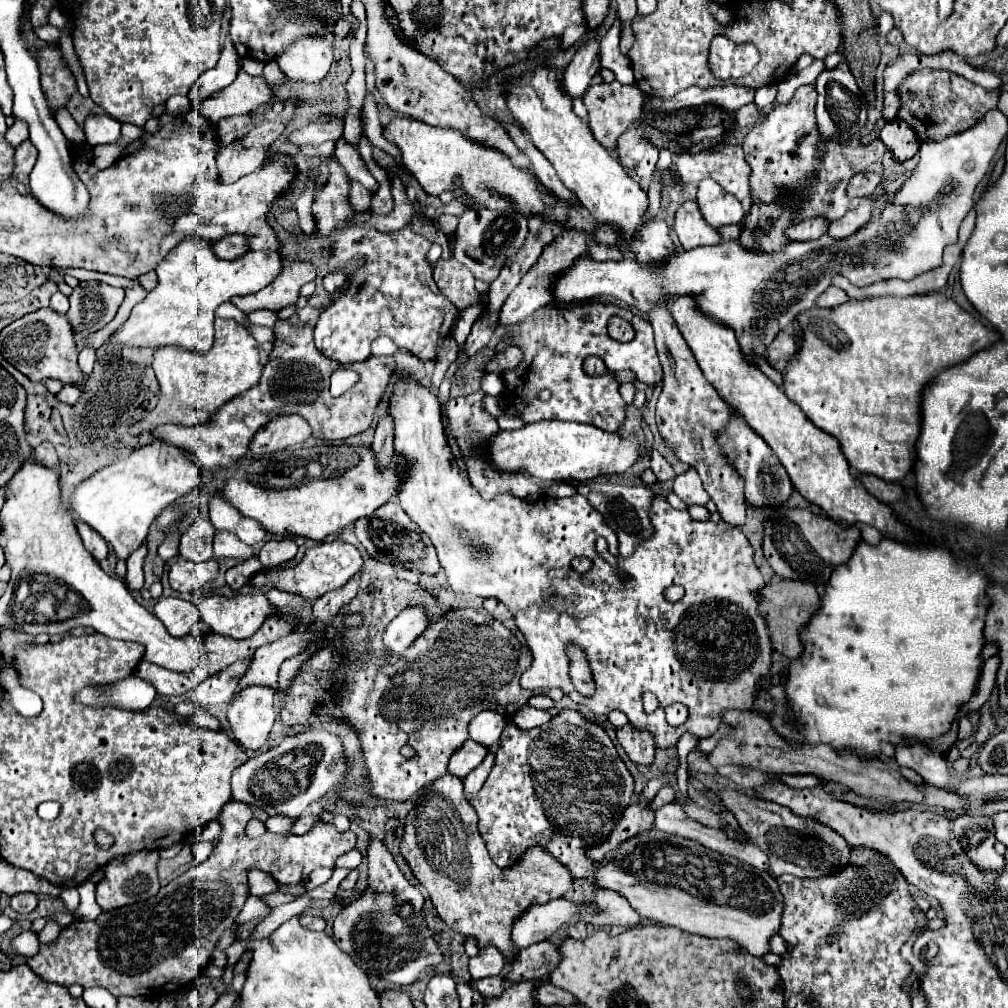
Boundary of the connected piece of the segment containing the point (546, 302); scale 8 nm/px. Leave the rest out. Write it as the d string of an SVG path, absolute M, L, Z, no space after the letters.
M564 230L560 236L556 236L554 242L544 248L538 262L532 266L532 270L520 280L520 284L514 288L514 292L504 300L504 304L498 312L498 326L518 324L518 322L526 320L530 314L534 314L534 310L550 306L554 302L550 286L552 286L556 274L562 272L564 268L568 268L582 254L586 254L586 236L584 234L578 234L574 230Z

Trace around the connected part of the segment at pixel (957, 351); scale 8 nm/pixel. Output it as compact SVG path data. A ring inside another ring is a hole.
M928 292L916 296L872 296L864 300L848 300L834 308L812 306L796 316L802 328L802 340L796 336L796 352L786 360L782 372L784 394L800 406L808 420L834 436L848 464L862 472L884 480L900 480L910 472L914 462L914 444L920 432L920 392L932 376L942 368L958 364L978 350L994 344L1000 336L960 310L944 292Z

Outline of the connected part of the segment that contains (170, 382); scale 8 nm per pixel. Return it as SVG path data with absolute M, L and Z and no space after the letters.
M216 318L216 338L208 354L190 354L186 350L174 350L174 346L164 346L154 352L154 372L160 384L158 406L142 419L129 427L131 436L138 436L143 431L158 424L186 424L198 426L212 422L212 416L232 398L250 390L258 384L262 368L258 362L256 340L246 326L236 320Z

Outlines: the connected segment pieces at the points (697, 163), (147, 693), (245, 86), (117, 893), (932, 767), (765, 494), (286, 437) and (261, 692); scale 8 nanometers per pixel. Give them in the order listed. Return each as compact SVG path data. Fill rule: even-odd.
M724 146L720 152L682 154L676 160L676 170L682 180L686 178L690 182L712 178L738 200L750 196L750 166L744 162L740 146Z
M128 676L124 680L102 686L84 686L74 696L74 700L82 706L120 710L146 710L154 698L154 686L150 686L150 682L138 676Z
M238 70L238 76L228 88L222 88L208 96L200 108L196 108L206 120L218 122L220 118L234 114L248 114L250 110L264 108L272 102L272 92L262 76L250 76Z
M134 852L124 858L116 858L104 866L104 880L96 886L96 900L102 910L114 910L126 904L148 900L158 894L160 880L156 874L156 858L152 852Z
M916 744L912 748L898 748L896 762L900 766L916 770L924 778L926 786L948 790L952 784L952 774L950 774L948 762L940 754L932 752L930 748L922 746L922 744Z
M738 416L732 418L730 428L726 428L720 434L720 442L724 446L726 458L734 464L734 468L742 474L742 478L746 482L744 484L746 502L750 506L774 506L774 504L782 504L790 498L792 482L790 482L784 466L778 462L778 458L766 446L766 442L762 442L762 438L758 438L754 432L750 432L750 428L742 422L742 418L738 418Z
M280 414L264 424L252 438L250 450L254 454L272 454L294 444L302 444L312 436L308 422L298 414Z
M250 686L238 694L228 706L230 732L246 750L260 750L276 720L272 688Z

